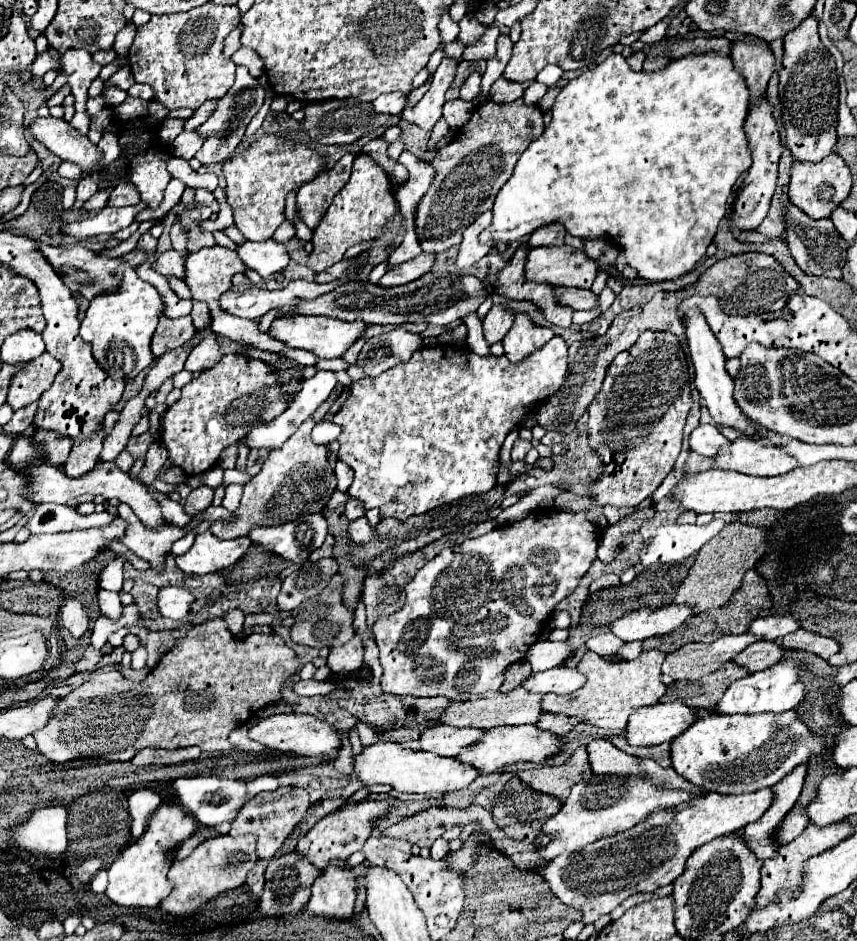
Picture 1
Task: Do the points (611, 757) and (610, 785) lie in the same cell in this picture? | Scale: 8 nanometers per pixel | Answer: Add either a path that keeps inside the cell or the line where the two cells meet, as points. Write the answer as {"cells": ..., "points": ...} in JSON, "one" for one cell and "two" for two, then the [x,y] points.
{"cells":"two","points":[[594,775],[640,776],[648,778],[655,786],[658,787],[690,792]]}

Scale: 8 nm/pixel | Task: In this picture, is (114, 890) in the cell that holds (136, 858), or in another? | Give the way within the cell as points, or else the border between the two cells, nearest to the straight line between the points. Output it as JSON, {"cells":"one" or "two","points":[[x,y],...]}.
{"cells":"one","points":[[130,874]]}

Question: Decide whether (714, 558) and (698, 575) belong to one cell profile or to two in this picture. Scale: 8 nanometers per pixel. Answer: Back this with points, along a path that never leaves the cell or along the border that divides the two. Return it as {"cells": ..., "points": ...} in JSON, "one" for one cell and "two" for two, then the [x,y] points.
{"cells":"one","points":[[708,569]]}

